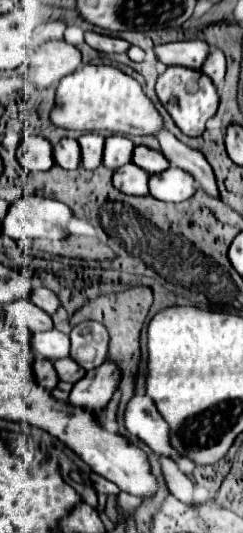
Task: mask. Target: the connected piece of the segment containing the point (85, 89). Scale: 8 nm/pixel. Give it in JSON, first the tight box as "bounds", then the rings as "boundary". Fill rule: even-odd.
{"bounds":[50,64,162,134],"boundary":[[[86,64],[62,78],[56,90],[56,102],[50,120],[68,130],[110,130],[120,134],[154,134],[162,128],[162,118],[154,104],[142,92],[142,86],[114,66]]]}

